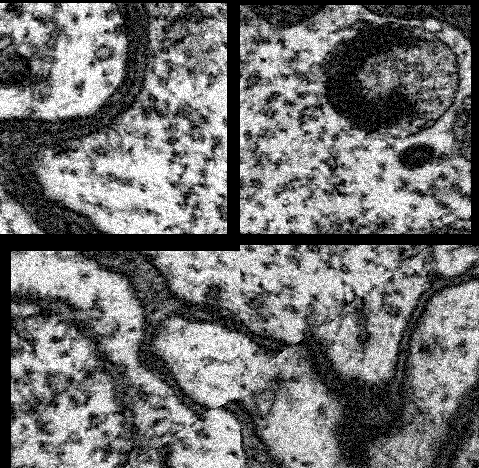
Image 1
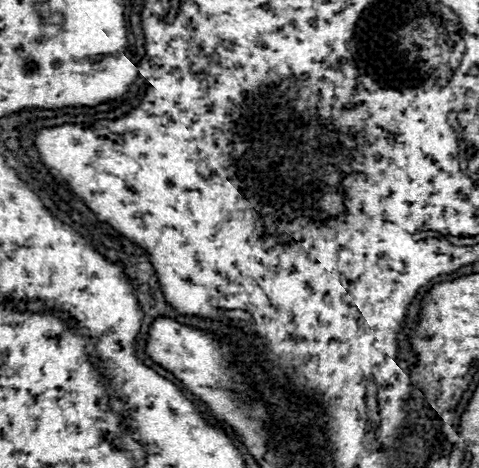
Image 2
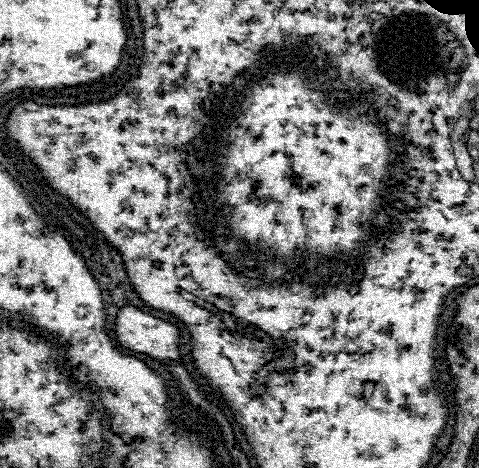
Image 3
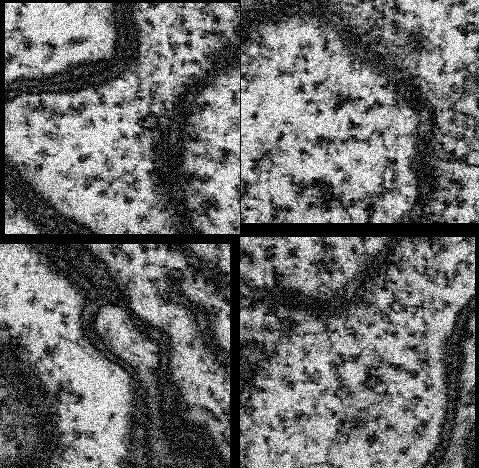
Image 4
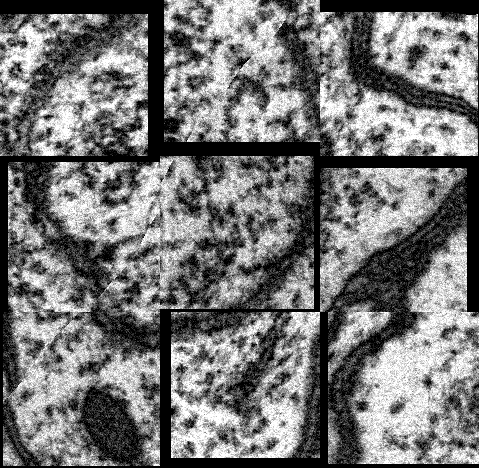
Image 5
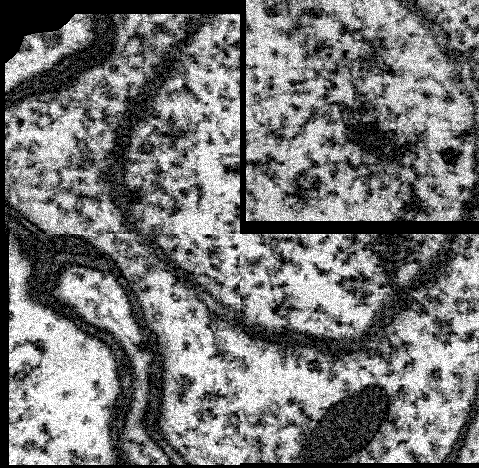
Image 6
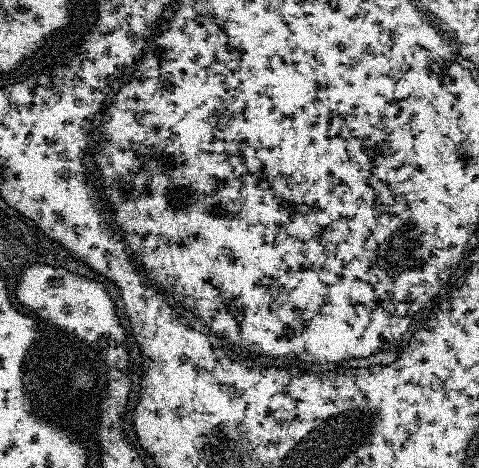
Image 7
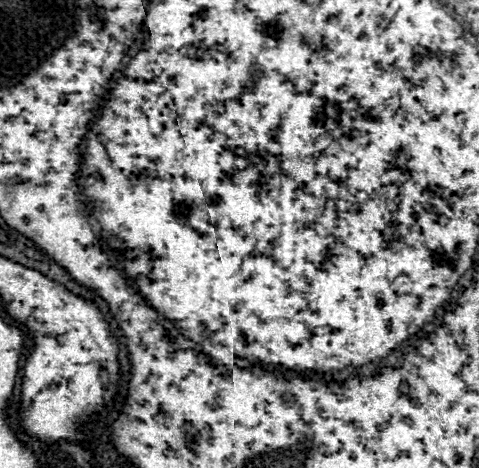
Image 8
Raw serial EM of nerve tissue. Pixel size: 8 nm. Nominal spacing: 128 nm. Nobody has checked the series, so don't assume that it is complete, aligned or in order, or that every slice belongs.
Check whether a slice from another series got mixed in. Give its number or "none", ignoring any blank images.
none

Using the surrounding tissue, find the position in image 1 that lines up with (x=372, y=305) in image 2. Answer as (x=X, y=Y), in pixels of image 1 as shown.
(x=387, y=314)

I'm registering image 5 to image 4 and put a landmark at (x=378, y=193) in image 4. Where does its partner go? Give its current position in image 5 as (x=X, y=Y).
(x=118, y=196)

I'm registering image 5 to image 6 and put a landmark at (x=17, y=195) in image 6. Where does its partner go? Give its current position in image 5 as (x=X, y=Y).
(x=445, y=199)

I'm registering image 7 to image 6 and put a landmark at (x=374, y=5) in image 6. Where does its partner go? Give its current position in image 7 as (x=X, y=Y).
(x=368, y=18)

